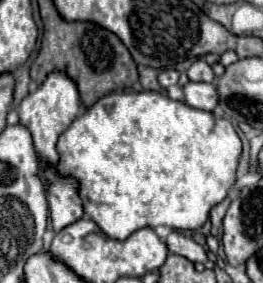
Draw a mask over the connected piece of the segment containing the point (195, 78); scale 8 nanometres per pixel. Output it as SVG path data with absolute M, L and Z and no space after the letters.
M203 58L193 62L193 66L187 70L187 74L189 74L191 82L213 82L215 80L215 74L213 74L211 66Z

